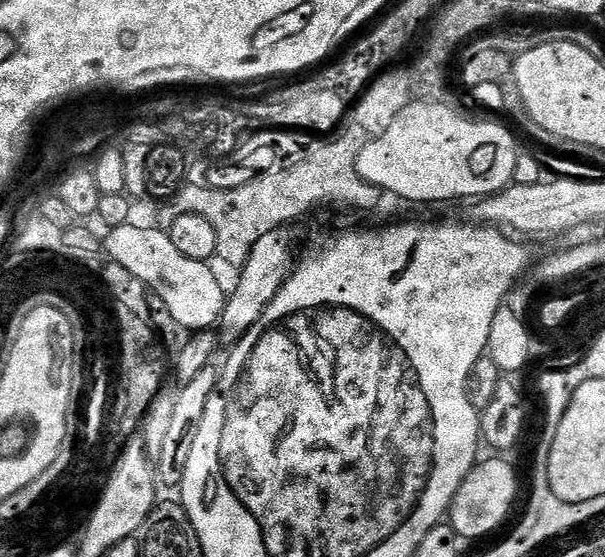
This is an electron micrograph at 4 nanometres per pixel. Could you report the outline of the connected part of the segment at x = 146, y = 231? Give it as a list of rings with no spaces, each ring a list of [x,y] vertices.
[[[135,223],[110,228],[103,239],[103,251],[110,262],[128,269],[158,298],[166,314],[181,327],[194,333],[214,328],[225,311],[228,294],[218,286],[207,262],[184,257],[172,244],[166,230],[141,227]]]

